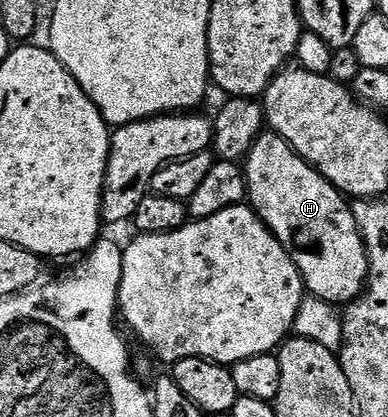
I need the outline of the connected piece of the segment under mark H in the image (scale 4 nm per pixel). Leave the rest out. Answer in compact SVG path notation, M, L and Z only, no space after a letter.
M264 132L258 137L244 159L244 173L249 205L258 219L273 232L276 240L280 240L280 244L293 254L303 287L313 297L331 304L349 304L361 298L368 285L370 265L366 259L366 243L358 231L351 203L342 193L273 132Z

